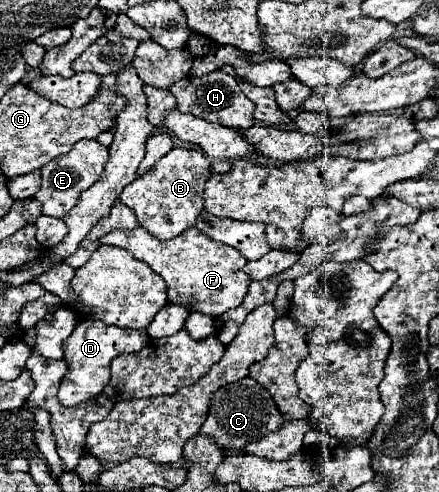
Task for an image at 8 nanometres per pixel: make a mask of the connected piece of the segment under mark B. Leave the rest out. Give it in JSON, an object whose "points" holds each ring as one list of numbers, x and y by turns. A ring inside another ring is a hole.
{"points":[[174,148,144,176,130,182,122,194,120,202,134,210,142,228,146,228,158,240,168,240,178,236,182,230,196,224,196,218,204,210,204,184,212,176,210,160,196,150]]}

